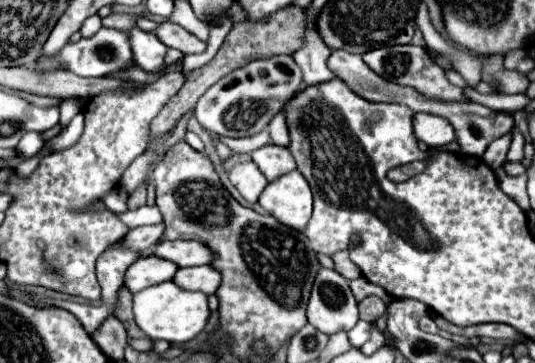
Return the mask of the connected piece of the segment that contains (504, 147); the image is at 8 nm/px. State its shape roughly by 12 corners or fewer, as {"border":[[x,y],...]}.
{"border":[[512,134],[494,140],[482,160],[498,170],[506,162]]}

